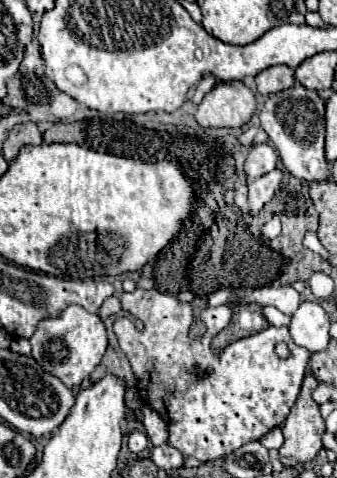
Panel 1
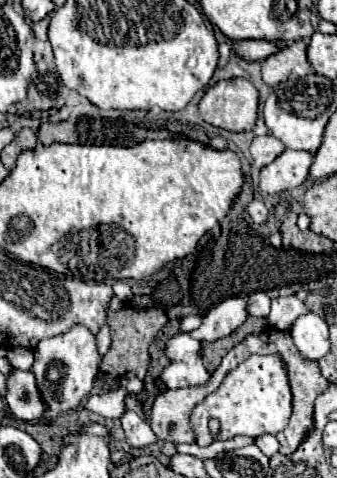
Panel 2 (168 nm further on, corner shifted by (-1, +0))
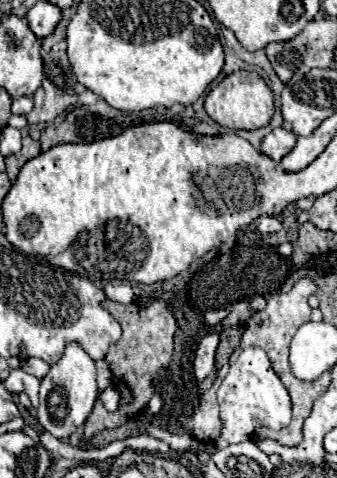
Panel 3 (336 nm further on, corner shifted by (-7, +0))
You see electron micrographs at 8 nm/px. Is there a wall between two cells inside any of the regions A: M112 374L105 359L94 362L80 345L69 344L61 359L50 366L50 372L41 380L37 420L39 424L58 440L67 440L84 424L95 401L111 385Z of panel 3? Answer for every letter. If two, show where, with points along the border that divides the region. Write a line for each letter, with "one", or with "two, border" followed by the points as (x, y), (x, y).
A: two, border (95, 362), (96, 386), (99, 391)

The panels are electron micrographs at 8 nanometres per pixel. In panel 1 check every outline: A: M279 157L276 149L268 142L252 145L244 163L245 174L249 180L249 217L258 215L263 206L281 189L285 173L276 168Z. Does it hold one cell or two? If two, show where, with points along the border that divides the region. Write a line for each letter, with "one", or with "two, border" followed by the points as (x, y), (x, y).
A: two, border (276, 168), (262, 174), (249, 181)

